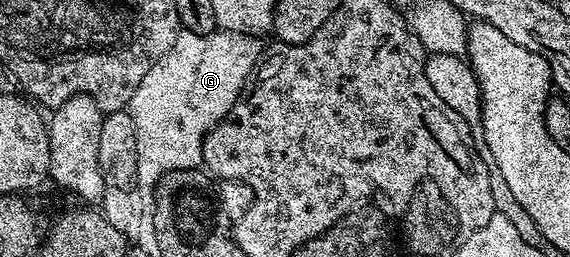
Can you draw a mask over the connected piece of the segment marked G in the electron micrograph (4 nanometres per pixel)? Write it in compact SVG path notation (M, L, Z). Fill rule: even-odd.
M217 29L212 34L192 34L185 31L179 32L178 38L168 49L168 53L161 57L148 71L148 74L141 80L140 85L136 89L136 94L130 100L128 106L129 113L134 123L134 131L136 135L136 189L142 190L146 185L153 188L158 185L160 178L170 170L186 170L197 169L203 166L203 139L218 125L219 121L226 116L226 112L234 106L236 99L242 94L242 89L246 86L246 80L250 78L250 74L255 65L258 63L258 58L262 56L264 49L260 44L259 38L253 33L237 33L236 31L228 31L227 29Z

